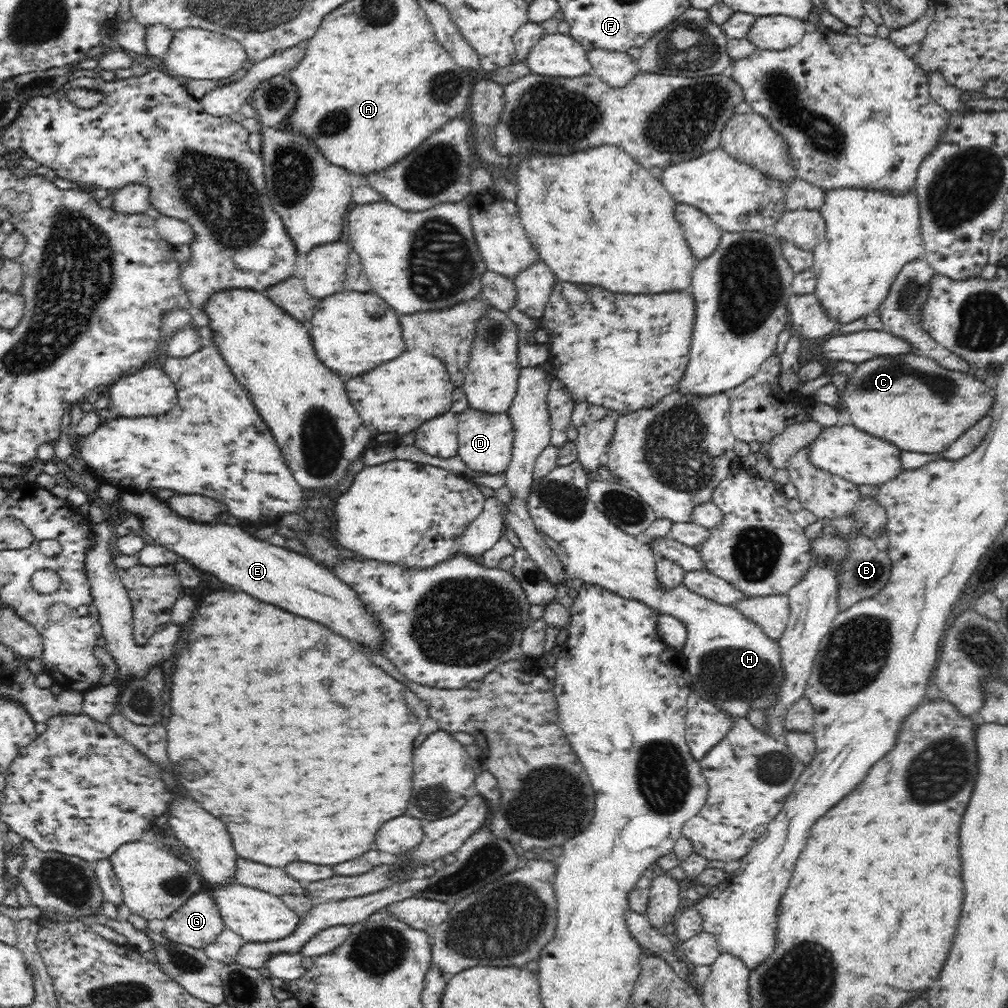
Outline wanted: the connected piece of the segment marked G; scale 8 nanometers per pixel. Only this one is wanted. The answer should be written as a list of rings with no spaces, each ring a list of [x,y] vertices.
[[[204,889],[198,894],[194,894],[190,900],[186,901],[174,914],[164,919],[164,935],[176,945],[184,945],[197,949],[206,948],[211,942],[214,942],[225,929],[224,921],[220,916],[216,901],[208,889]]]

